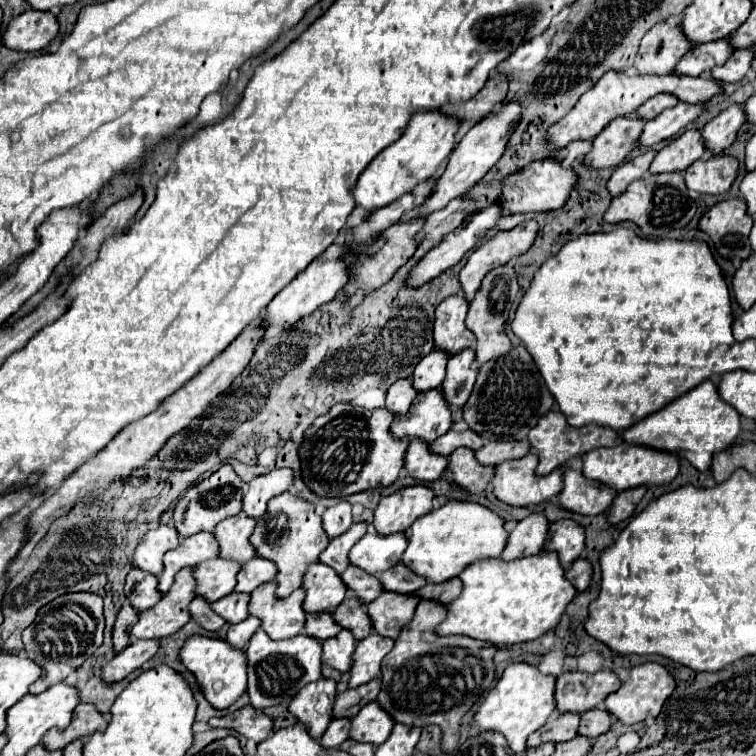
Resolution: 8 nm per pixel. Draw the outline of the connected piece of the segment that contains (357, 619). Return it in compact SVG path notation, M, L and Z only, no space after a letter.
M346 597L334 611L334 619L354 631L356 639L364 639L372 633L372 619L368 619L368 603L360 603L360 599Z

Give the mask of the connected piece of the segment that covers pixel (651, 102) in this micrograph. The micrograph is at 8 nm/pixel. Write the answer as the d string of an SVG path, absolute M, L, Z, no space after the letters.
M660 93L660 95L656 95L654 99L648 99L644 105L640 105L640 107L638 107L638 115L640 115L642 119L654 119L654 117L660 115L664 109L674 107L676 103L678 103L678 99L672 99L672 95Z

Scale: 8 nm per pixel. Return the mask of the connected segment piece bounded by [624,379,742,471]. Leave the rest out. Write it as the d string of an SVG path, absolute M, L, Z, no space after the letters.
M704 381L700 387L688 391L688 395L682 395L680 399L672 401L658 413L642 419L640 423L632 425L624 431L624 441L648 445L654 449L672 451L684 459L688 459L696 469L708 471L712 467L712 459L718 451L724 451L734 443L738 437L742 425L740 425L740 413L734 407L728 407L728 403L722 403L720 395L716 395L716 383Z

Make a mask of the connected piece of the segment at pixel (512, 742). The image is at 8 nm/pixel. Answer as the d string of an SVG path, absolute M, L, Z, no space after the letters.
M512 663L502 673L500 681L484 697L482 705L474 715L474 725L478 731L500 731L506 735L508 745L514 753L526 749L528 737L546 723L546 719L556 711L556 675L544 675L536 665Z

